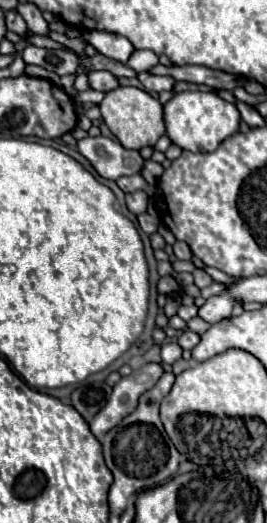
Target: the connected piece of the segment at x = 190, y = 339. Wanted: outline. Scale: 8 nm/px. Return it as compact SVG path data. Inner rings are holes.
M183 330L183 332L179 334L179 338L177 338L177 342L179 342L179 346L181 346L183 350L193 350L193 348L199 344L199 340L201 340L201 336L195 334L195 332L191 332L191 330Z

